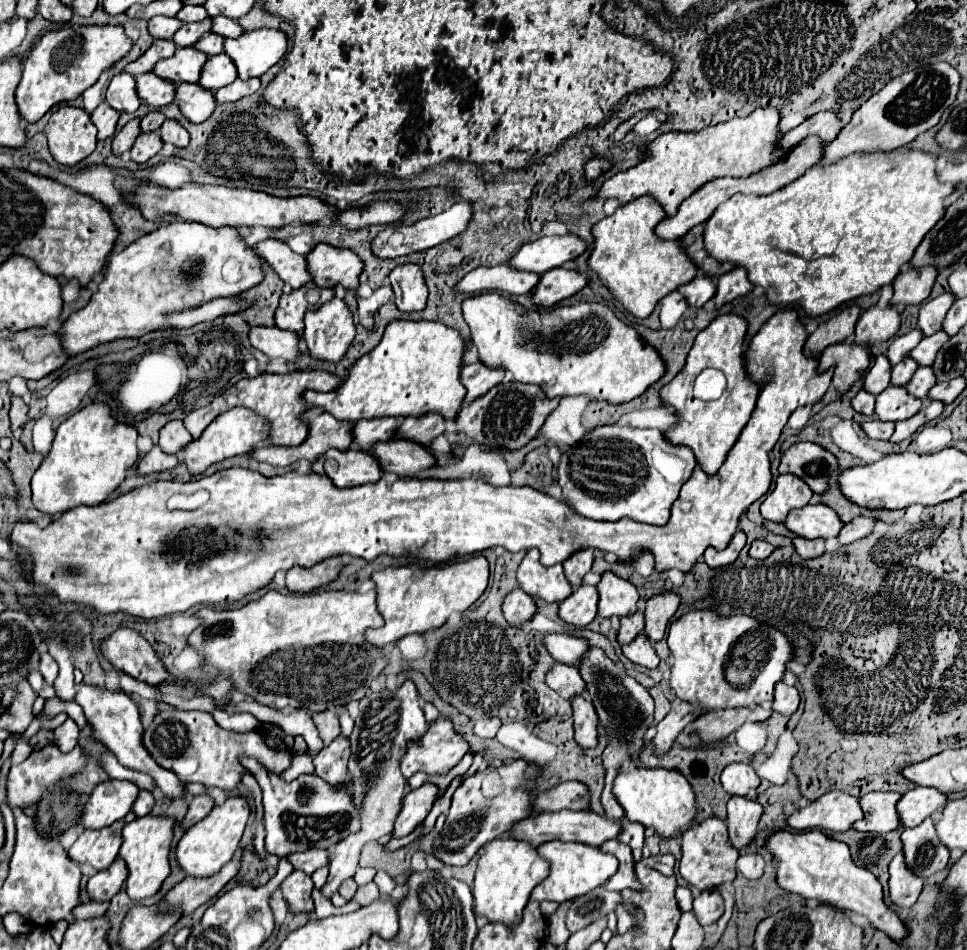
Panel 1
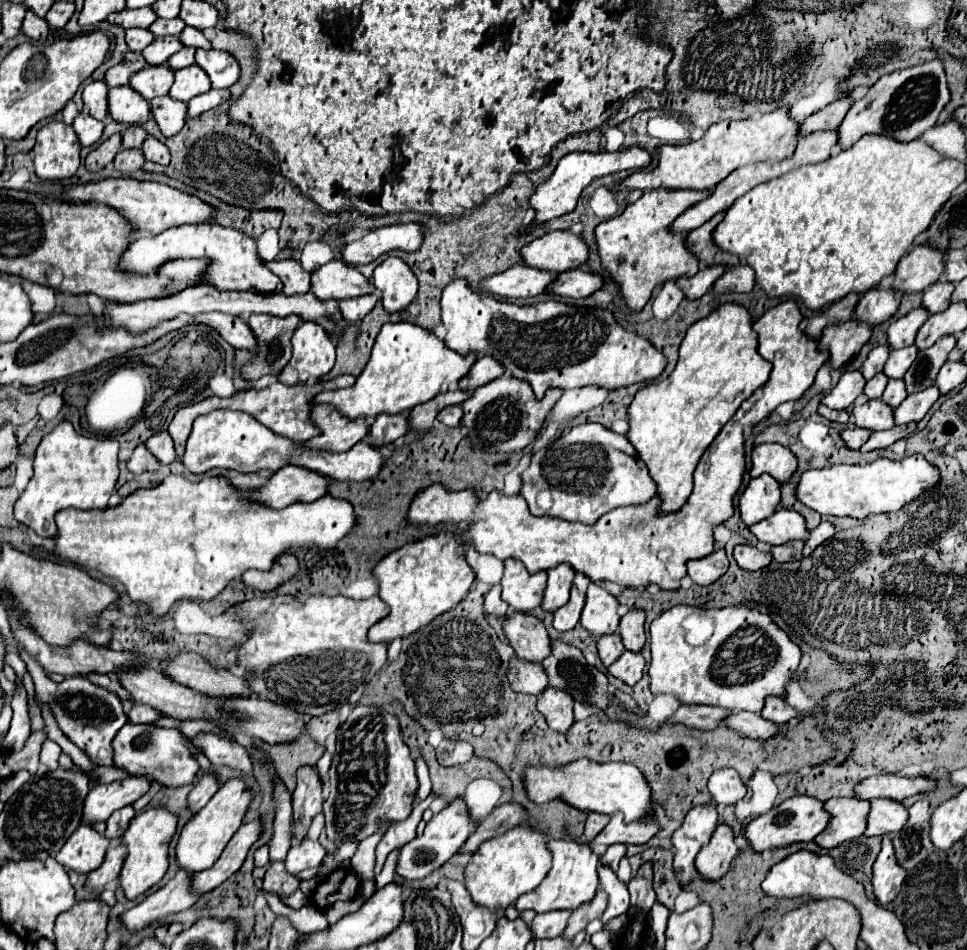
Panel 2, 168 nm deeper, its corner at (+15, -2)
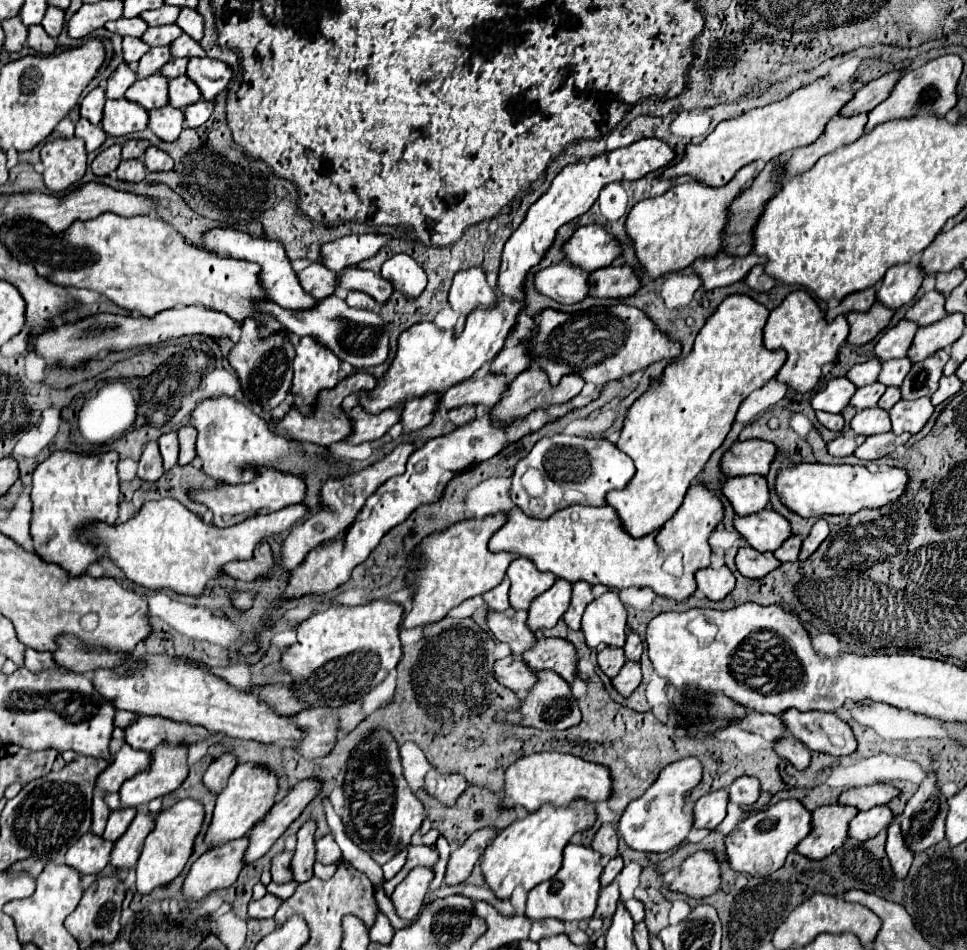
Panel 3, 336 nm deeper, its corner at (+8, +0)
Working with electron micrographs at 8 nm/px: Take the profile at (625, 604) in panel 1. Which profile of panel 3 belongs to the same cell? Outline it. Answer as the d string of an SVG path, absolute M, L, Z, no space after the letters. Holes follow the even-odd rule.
M607 590L603 596L595 598L583 614L581 630L585 632L587 646L623 646L625 644L627 612L615 590Z

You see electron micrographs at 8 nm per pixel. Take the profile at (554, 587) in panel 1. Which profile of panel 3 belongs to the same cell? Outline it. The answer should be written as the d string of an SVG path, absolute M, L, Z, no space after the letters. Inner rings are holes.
M517 556L509 568L507 576L511 580L509 588L509 602L515 610L527 610L531 600L541 596L555 584L555 576L551 572L539 572L529 558Z

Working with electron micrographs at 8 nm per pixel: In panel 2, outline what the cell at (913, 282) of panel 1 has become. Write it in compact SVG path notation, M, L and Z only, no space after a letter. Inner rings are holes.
M914 246L898 264L894 274L896 292L922 292L940 280L944 272L944 252L938 248Z

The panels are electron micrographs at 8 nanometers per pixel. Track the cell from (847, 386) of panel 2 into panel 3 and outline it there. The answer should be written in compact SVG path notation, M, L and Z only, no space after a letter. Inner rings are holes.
M833 378L827 382L823 392L817 392L811 398L811 406L815 410L825 410L825 412L843 412L845 406L849 406L851 396L857 392L855 384L851 380L843 378Z

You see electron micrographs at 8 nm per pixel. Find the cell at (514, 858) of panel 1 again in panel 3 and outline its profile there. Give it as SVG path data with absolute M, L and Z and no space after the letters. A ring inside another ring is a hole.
M579 800L571 802L569 806L543 804L537 812L531 812L527 818L515 820L511 826L501 830L483 852L481 872L485 884L499 900L509 900L519 884L525 892L533 890L537 884L557 874L563 860L563 848L567 846L569 838L575 832L591 828L595 818L595 806Z

